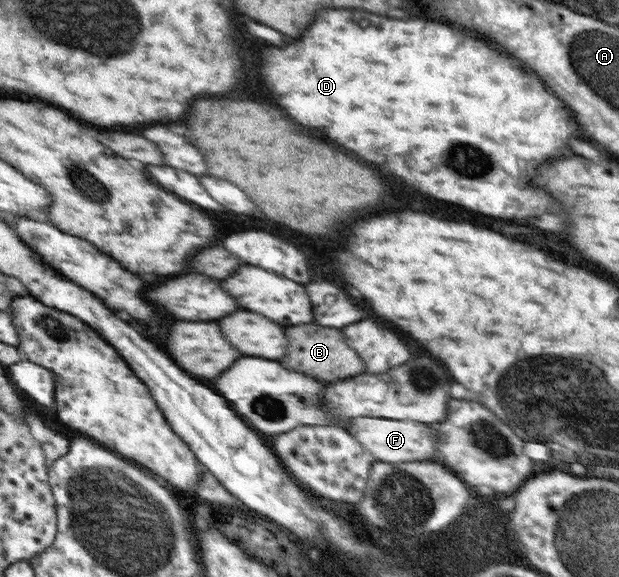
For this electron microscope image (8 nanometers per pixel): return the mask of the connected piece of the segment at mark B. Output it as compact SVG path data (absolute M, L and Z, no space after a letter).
M301 324L301 326L291 326L291 336L295 336L295 348L291 348L291 356L283 358L283 360L287 360L287 364L291 364L291 368L303 368L303 370L297 371L323 378L321 381L325 381L325 383L333 383L341 378L355 376L361 372L365 373L365 361L357 356L358 352L345 344L345 338L339 328L327 328L327 326L319 326L319 324Z

